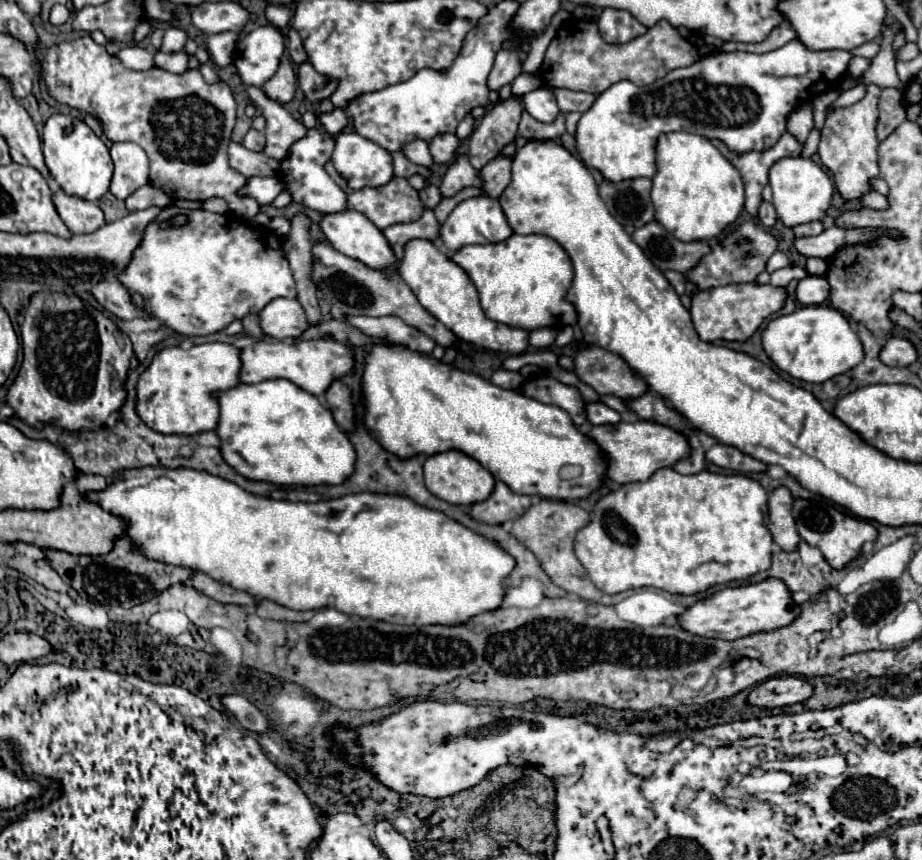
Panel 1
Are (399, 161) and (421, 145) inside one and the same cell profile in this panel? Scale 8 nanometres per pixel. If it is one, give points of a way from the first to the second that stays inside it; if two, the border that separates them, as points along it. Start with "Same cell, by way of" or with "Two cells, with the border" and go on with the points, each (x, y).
Two cells, with the border (401, 150), (412, 162), (414, 162), (414, 164), (430, 167)

